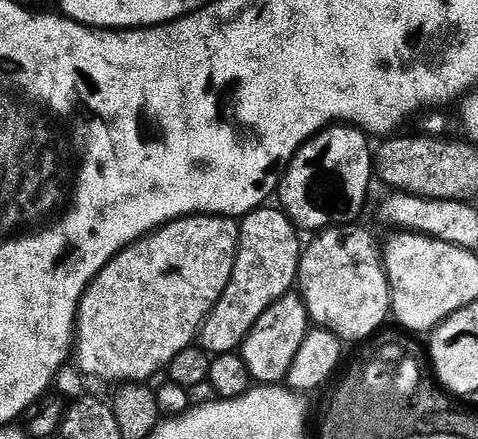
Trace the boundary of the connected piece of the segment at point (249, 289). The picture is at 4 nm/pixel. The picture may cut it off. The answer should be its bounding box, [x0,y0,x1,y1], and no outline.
[197,205,301,357]

